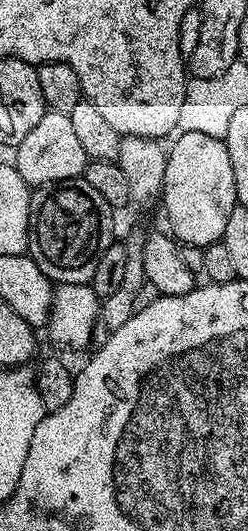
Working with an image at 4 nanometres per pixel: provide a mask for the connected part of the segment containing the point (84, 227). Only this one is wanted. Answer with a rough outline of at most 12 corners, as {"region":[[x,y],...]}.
{"region":[[85,178],[37,185],[37,255],[65,283],[93,281],[110,204]]}

